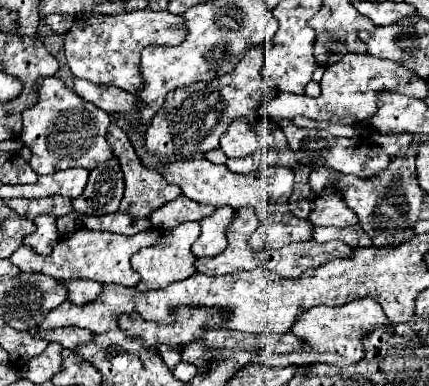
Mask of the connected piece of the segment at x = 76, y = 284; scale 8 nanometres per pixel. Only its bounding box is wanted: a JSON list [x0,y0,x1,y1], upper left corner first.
[61,279,101,305]

